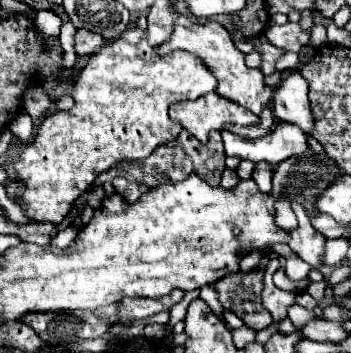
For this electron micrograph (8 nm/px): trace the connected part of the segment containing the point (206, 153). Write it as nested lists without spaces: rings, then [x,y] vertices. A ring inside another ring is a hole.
[[[181,130],[181,134],[175,140],[169,140],[165,144],[157,146],[155,152],[149,158],[141,160],[139,164],[133,166],[133,162],[125,162],[125,178],[145,184],[149,188],[153,188],[153,184],[157,184],[157,180],[183,180],[189,172],[197,172],[203,180],[207,180],[207,184],[219,186],[217,178],[221,178],[223,170],[225,170],[225,154],[221,154],[219,132],[211,132],[209,142],[199,144],[199,140],[195,136]]]

